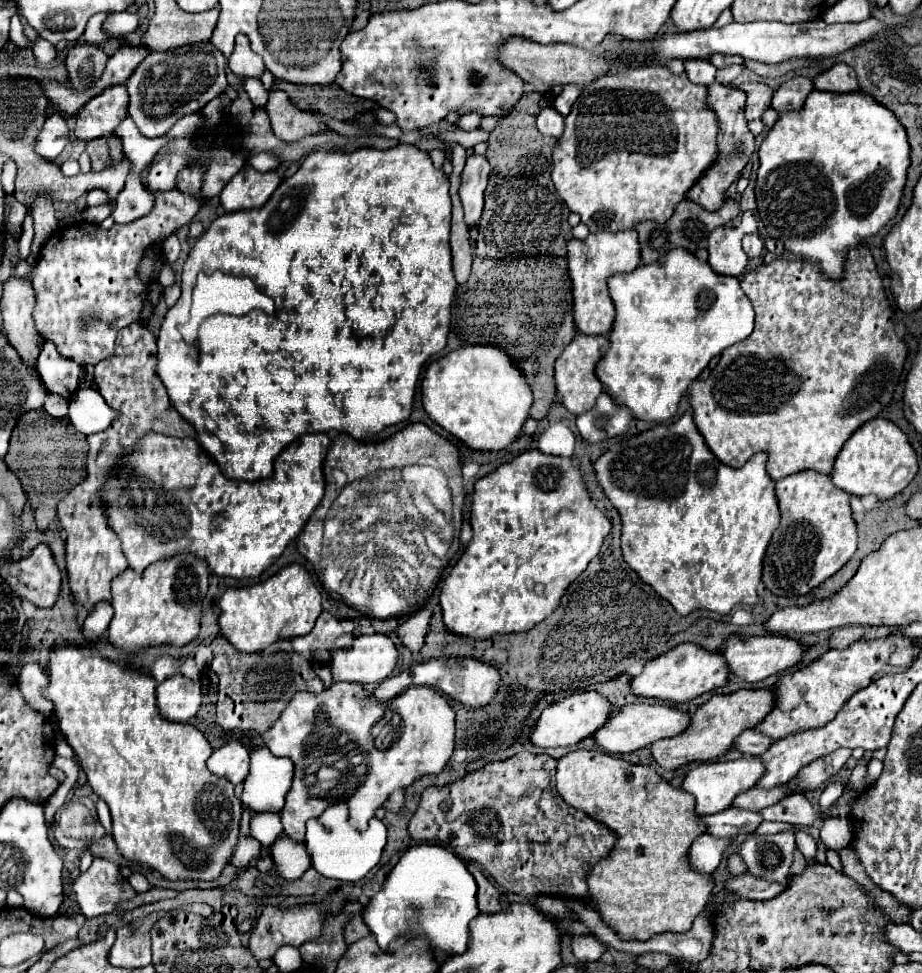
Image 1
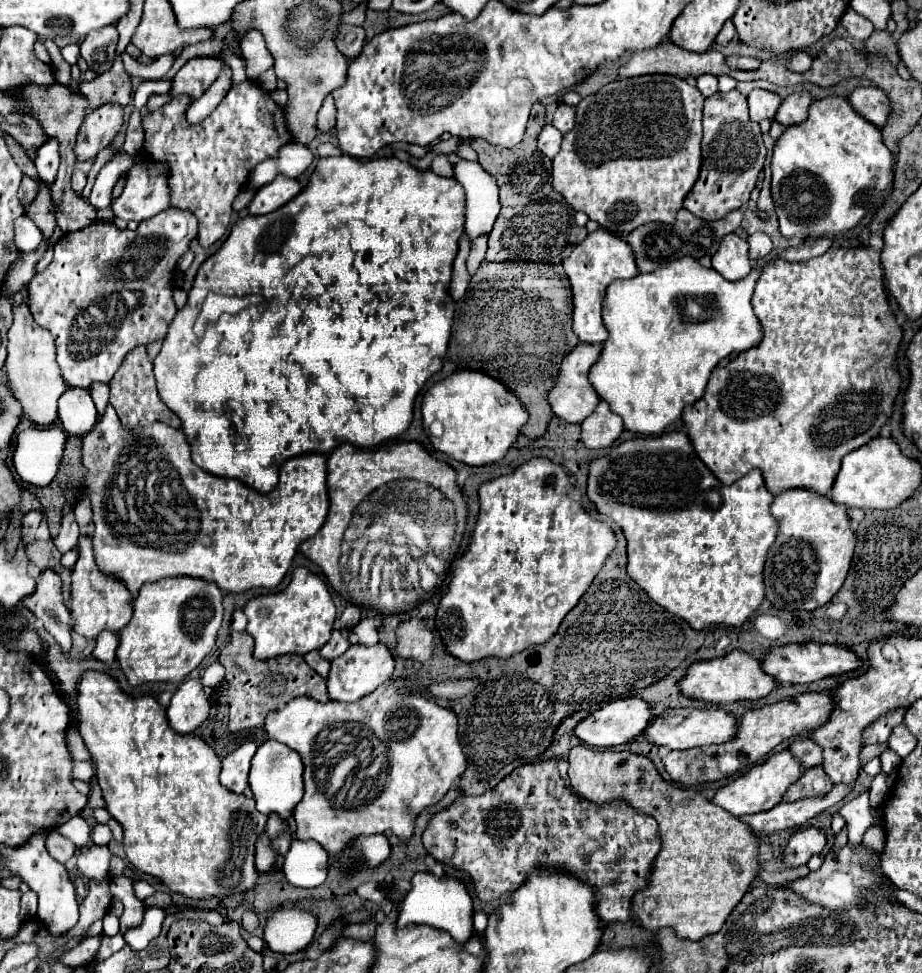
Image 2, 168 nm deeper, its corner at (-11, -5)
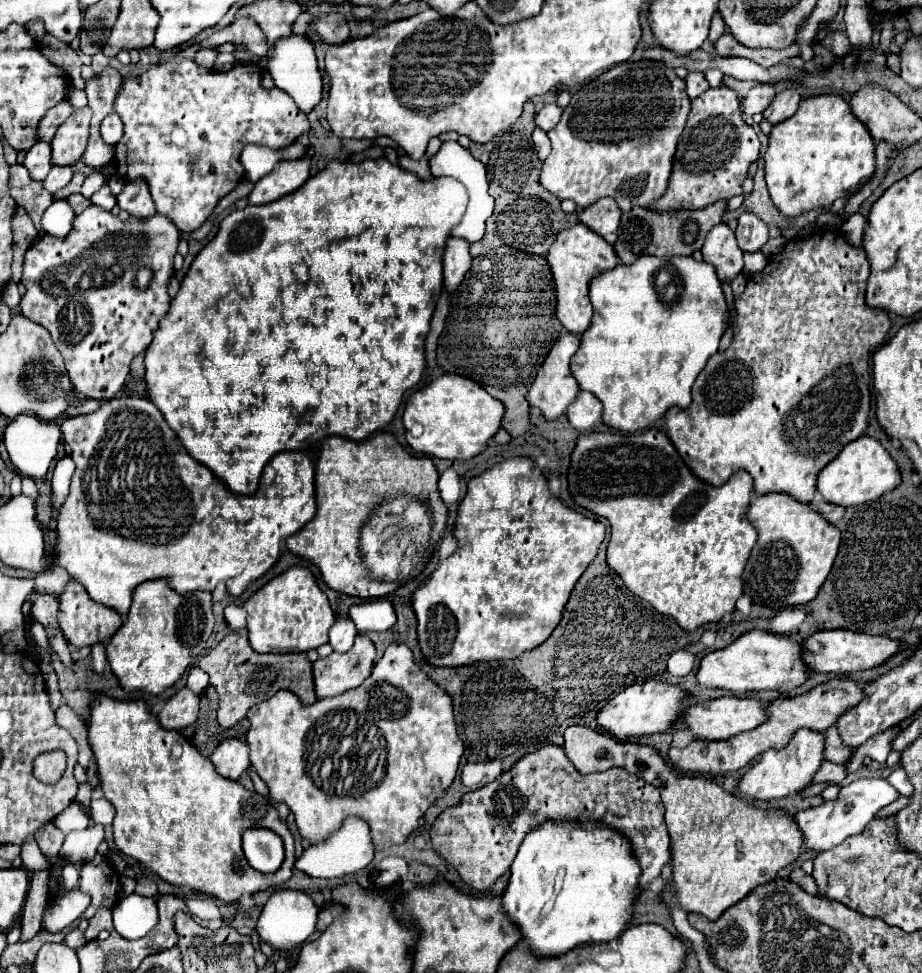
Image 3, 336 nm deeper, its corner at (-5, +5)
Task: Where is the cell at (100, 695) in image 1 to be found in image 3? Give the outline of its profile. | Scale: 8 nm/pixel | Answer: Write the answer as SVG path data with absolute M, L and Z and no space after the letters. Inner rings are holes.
M98 696L92 704L92 714L88 720L88 742L94 750L98 762L98 776L102 780L104 798L112 802L116 808L114 818L114 842L120 852L132 856L152 872L156 872L162 880L174 886L188 886L196 892L210 894L220 898L224 904L234 904L242 894L256 894L270 886L284 884L294 870L294 838L286 824L280 820L276 808L264 796L254 790L246 790L240 782L228 780L220 776L210 758L204 758L198 748L194 748L188 740L184 740L174 730L164 730L158 720L150 714L144 700L120 702L108 696ZM172 748L178 748L176 758L172 756ZM246 828L268 828L284 840L286 862L280 870L272 874L262 874L250 868L244 852L242 852L242 832Z

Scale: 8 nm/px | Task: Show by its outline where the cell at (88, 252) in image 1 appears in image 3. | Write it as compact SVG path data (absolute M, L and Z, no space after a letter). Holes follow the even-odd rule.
M88 206L74 218L74 228L66 238L44 236L28 248L22 274L26 294L20 300L20 314L44 326L52 334L56 348L64 356L74 388L86 398L114 398L130 374L132 358L150 346L158 322L170 306L166 286L174 272L172 260L178 242L180 230L162 214L154 214L150 218L132 216L122 224L122 220L108 210Z

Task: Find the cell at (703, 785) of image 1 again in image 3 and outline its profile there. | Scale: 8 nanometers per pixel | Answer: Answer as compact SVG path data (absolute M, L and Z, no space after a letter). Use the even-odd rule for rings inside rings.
M800 728L792 736L790 744L782 750L768 750L740 780L738 792L746 794L750 800L776 800L790 794L798 794L800 790L812 784L812 774L818 772L824 762L824 734L810 732L810 728Z

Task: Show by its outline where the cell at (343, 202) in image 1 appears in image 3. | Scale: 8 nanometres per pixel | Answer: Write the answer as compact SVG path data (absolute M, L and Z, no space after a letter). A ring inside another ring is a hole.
M378 158L364 160L360 164L334 160L326 166L326 170L312 176L296 192L264 206L250 204L244 210L228 214L220 222L220 230L214 240L194 258L168 314L160 320L160 328L154 332L154 340L144 354L146 392L188 454L210 468L210 472L216 474L216 480L226 484L230 492L250 496L258 488L262 468L274 454L284 450L304 450L310 442L320 442L326 436L364 440L372 432L384 428L394 418L404 392L414 388L426 370L424 340L430 330L436 300L442 292L442 252L450 230L460 222L466 204L468 194L458 180L448 176L420 180L412 172L390 164L386 158Z

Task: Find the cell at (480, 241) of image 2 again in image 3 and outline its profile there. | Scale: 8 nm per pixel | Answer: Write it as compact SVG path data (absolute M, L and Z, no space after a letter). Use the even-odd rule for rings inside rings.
M450 236L448 244L448 256L442 258L442 274L444 274L444 290L448 294L454 294L454 290L460 286L464 280L464 274L470 270L470 252L468 252L468 242L466 240L456 240Z

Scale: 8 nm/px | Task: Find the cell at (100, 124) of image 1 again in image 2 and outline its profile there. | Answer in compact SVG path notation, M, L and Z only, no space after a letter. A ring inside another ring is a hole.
M102 104L100 108L92 110L78 132L76 142L76 158L78 160L92 160L96 154L108 146L118 130L124 124L124 108L120 104Z

